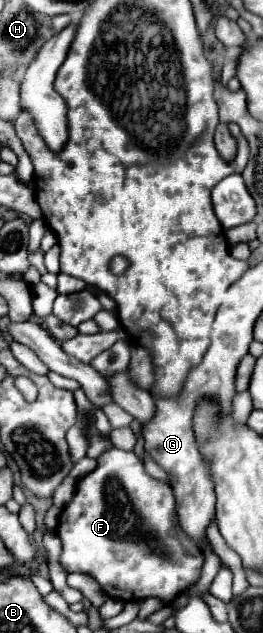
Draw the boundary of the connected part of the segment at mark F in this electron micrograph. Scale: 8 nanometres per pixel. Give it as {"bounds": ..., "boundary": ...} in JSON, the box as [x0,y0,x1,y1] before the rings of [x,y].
{"bounds":[56,448,204,604],"boundary":[[[110,448],[100,454],[98,466],[78,482],[78,492],[74,494],[72,502],[62,508],[56,532],[64,546],[60,558],[62,566],[68,572],[90,574],[110,598],[124,602],[158,598],[164,604],[170,604],[178,594],[186,592],[198,582],[204,564],[204,554],[178,524],[170,484],[148,476],[142,460],[134,452],[120,448]]]}

